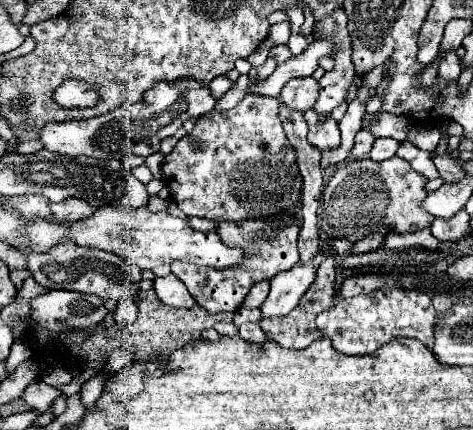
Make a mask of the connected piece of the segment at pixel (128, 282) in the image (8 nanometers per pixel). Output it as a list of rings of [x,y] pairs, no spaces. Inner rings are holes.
[[[66,237],[46,253],[34,253],[30,249],[22,249],[22,255],[26,257],[26,265],[34,281],[38,281],[38,285],[44,285],[48,289],[94,293],[102,299],[116,299],[116,301],[120,299],[132,301],[138,293],[140,269],[136,265],[124,261],[120,255],[112,251],[80,247],[70,237]]]

